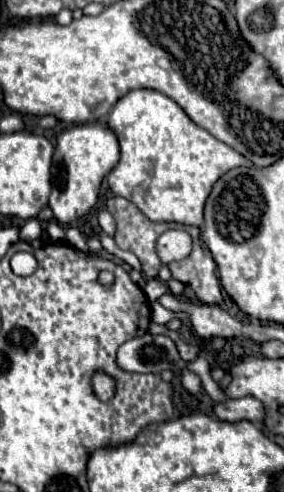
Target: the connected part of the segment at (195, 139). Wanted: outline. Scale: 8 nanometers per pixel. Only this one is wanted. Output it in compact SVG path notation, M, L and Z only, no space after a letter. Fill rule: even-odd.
M131 90L115 104L113 112L109 114L107 126L117 136L121 148L121 160L107 176L109 188L117 196L123 196L137 204L137 208L141 208L141 212L145 212L145 216L153 222L179 222L201 226L203 206L207 196L211 194L213 184L231 168L253 166L245 156L197 126L177 102L157 90Z

